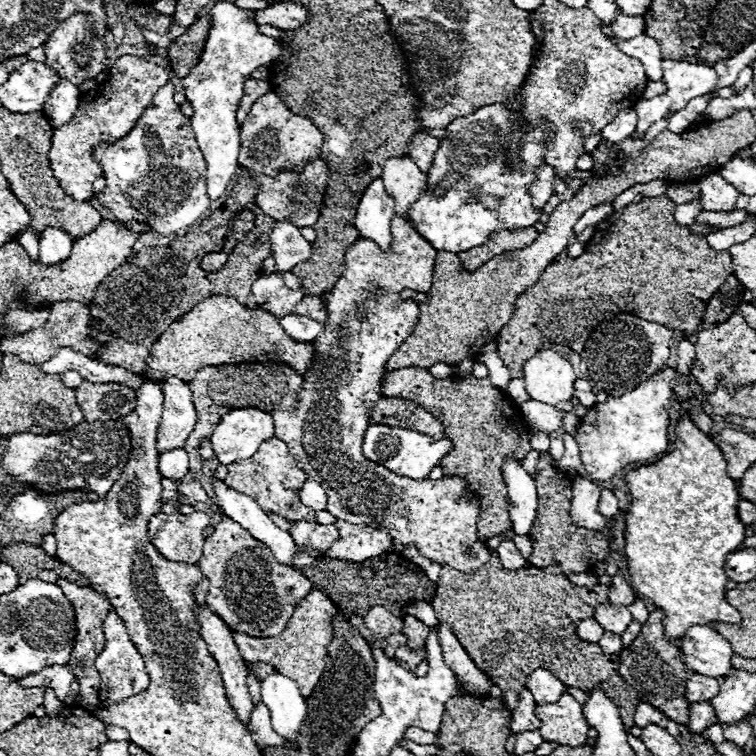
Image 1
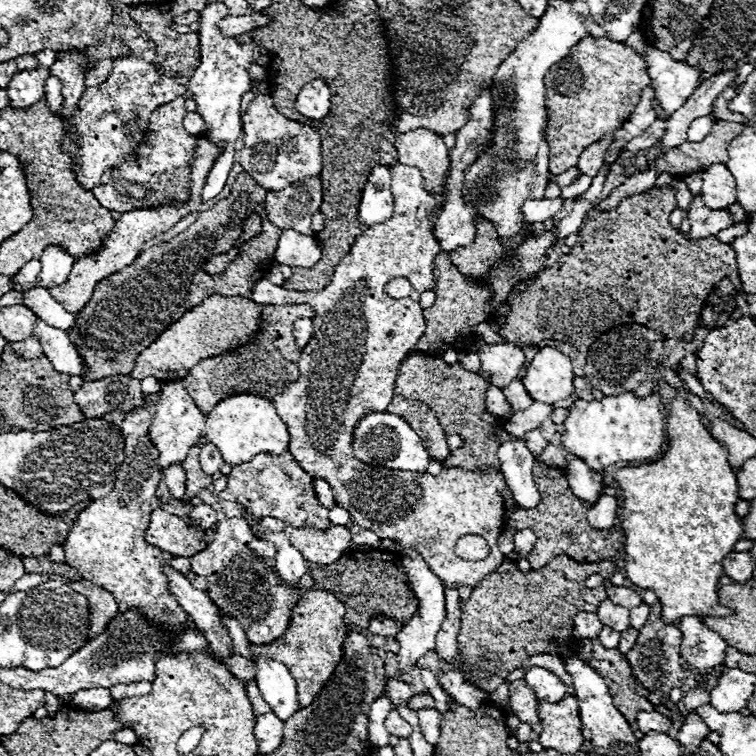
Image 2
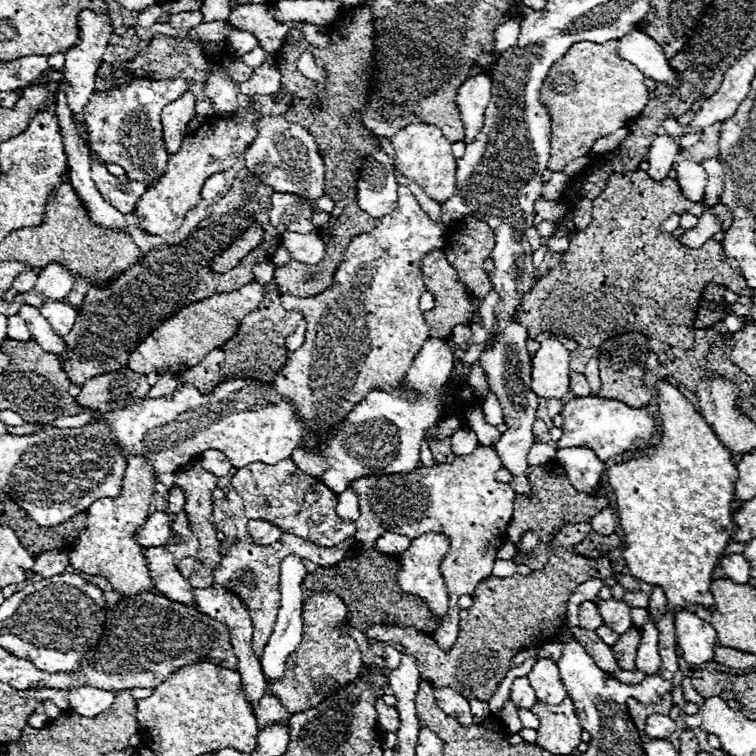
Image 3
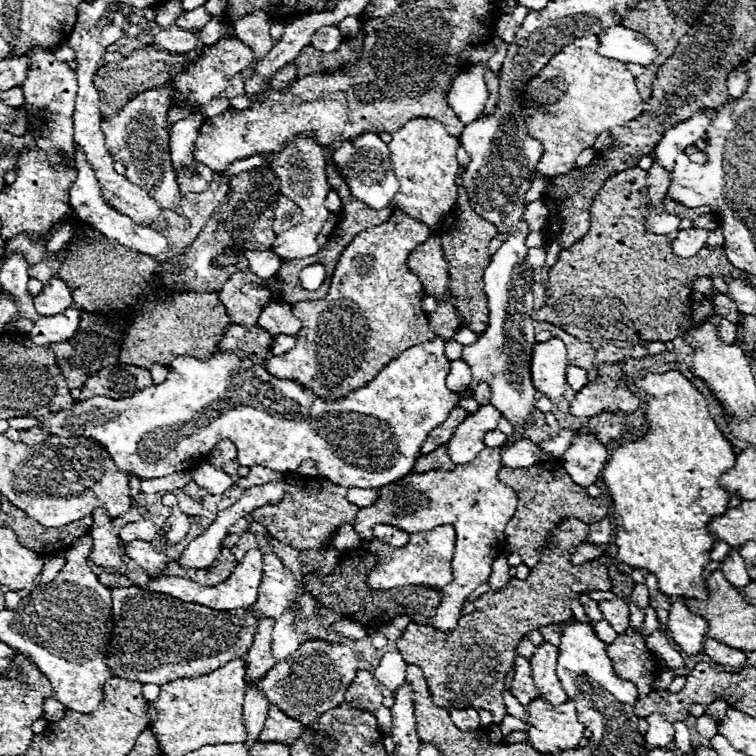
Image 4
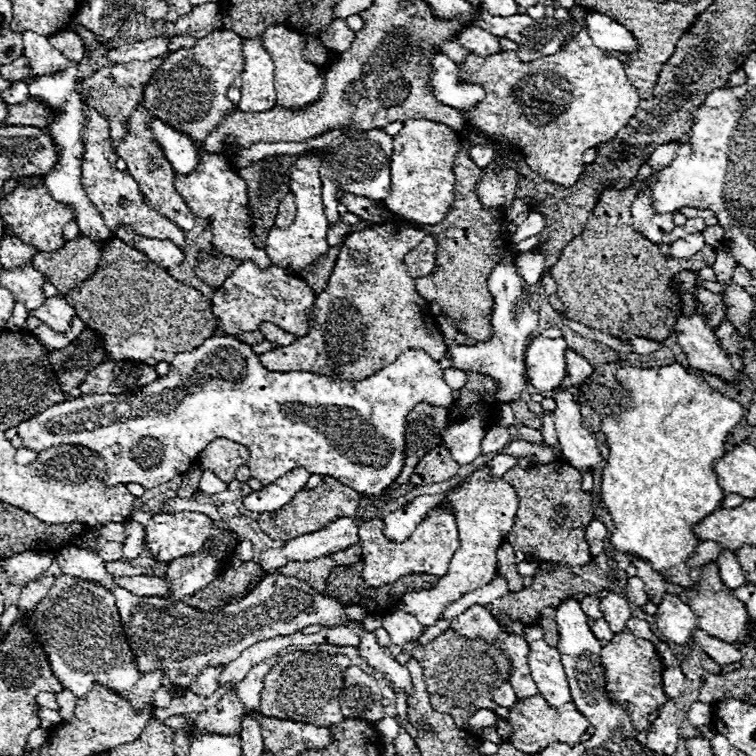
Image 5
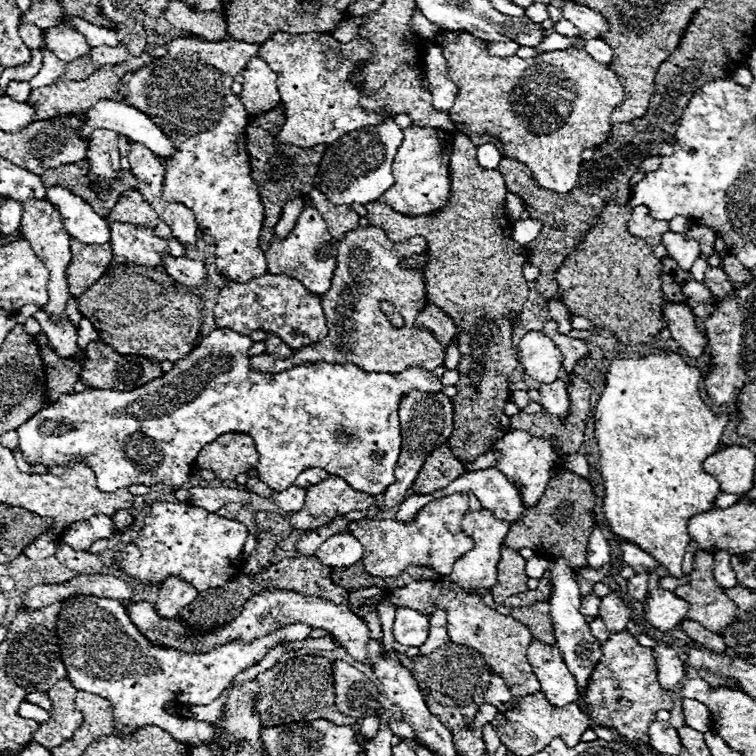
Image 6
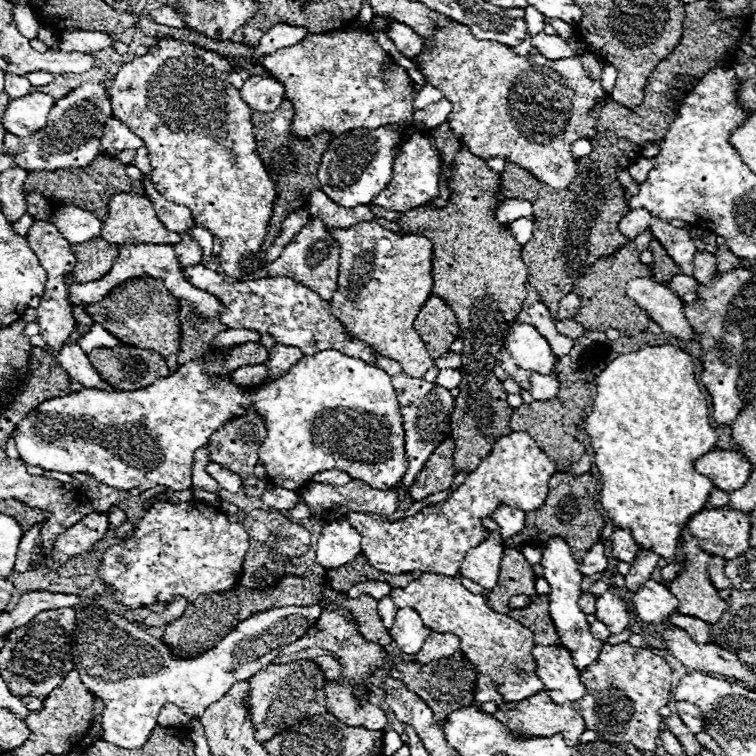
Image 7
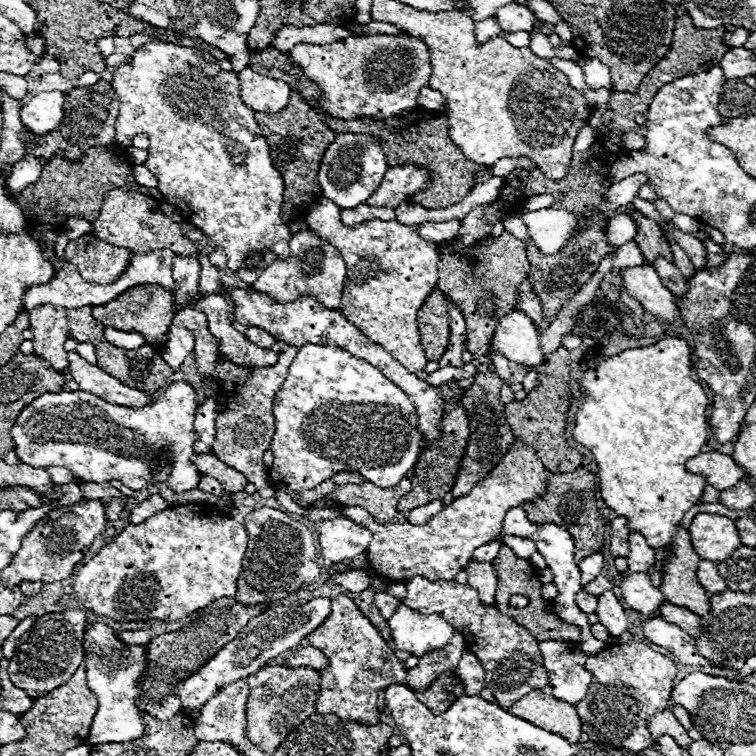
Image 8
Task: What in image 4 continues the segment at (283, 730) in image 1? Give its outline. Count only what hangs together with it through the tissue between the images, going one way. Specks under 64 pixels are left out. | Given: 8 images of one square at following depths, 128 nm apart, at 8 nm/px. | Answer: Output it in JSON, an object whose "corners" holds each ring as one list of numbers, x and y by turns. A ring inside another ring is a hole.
{"corners":[[286,608,282,618,278,618,272,628,272,654,276,662,286,660,292,652,298,650,300,642,294,626,296,626,296,612,294,608]]}

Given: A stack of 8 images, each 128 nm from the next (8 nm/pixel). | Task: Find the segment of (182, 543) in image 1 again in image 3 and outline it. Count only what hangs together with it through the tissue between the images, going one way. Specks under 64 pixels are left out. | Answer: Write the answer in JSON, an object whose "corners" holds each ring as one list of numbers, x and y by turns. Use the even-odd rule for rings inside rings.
{"corners":[[154,512,148,516,146,526,142,526,136,532,136,540,138,544,146,546,168,546,168,544,176,544,182,542,180,538,176,538,172,534,172,520,168,518,166,512]]}

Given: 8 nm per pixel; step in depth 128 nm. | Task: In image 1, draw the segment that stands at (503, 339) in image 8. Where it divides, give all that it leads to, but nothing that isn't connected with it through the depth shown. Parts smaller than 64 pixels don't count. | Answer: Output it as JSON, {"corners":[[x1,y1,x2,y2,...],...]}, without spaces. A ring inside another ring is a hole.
{"corners":[[538,350,524,366,526,392,536,402,558,406,574,396,572,364,554,350]]}

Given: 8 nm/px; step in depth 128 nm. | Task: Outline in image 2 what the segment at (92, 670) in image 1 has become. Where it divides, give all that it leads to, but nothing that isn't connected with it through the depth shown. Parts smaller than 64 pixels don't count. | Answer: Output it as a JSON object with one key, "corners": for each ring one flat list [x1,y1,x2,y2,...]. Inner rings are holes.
{"corners":[[88,580,80,582,68,582,68,586,78,592,88,596,88,612,90,612,90,632,88,640,94,640,106,626,108,622,116,616,118,612,118,602,112,598,112,594]]}

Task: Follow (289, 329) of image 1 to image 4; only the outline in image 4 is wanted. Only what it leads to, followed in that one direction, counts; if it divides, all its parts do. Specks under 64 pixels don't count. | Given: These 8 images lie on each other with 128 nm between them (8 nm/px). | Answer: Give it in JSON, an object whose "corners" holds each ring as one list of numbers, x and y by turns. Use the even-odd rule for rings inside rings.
{"corners":[[280,334,272,344,272,352,274,354,284,354,284,352,292,350,296,346,296,342,298,342,298,334,296,336,282,336]]}

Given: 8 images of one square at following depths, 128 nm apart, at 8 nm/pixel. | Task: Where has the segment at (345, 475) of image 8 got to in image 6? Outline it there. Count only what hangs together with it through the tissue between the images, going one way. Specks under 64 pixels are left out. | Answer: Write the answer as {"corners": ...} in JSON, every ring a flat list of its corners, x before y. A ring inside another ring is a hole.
{"corners":[[312,468,312,470,304,470,296,480,294,480,294,486,298,488,308,488,308,486,314,486,322,480,326,480,330,474,326,470,320,470,320,468]]}

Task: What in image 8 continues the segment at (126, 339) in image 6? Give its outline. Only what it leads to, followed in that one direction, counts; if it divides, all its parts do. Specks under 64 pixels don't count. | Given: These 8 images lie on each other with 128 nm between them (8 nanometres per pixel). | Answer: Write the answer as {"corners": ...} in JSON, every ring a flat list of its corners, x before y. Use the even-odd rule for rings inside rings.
{"corners":[[142,284,142,286,132,286,130,290,122,292,118,298,114,298,114,302,108,302,104,306,94,306,92,308,92,316,108,328,116,328,116,330,134,330,140,332,148,344,156,344,160,342,160,338,164,334,168,334,168,328,172,324,174,318,174,302,172,302,172,294,168,290,164,290,158,284]]}

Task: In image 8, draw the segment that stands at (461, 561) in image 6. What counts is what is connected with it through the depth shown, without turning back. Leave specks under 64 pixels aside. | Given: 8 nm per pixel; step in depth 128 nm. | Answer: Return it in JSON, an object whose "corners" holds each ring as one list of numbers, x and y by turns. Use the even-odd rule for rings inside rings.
{"corners":[[470,560,464,568,468,574,468,584,474,586,480,594,480,600,486,606,494,606,494,594,496,594,496,570,492,562,474,562]]}

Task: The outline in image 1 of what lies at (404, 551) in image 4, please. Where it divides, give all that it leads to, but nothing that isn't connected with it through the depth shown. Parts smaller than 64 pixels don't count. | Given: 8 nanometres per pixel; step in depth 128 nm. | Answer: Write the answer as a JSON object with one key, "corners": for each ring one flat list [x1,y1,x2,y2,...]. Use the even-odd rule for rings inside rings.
{"corners":[[404,618,404,628,402,632,406,634,408,638,408,648,412,650,424,650,424,644,426,644,426,636,430,634,430,628,424,626,420,620,416,618]]}

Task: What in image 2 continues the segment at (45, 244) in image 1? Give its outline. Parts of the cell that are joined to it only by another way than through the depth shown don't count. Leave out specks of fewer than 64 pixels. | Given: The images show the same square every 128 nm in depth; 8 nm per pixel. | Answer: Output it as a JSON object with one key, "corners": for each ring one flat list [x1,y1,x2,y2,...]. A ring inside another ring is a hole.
{"corners":[[52,244,42,252,40,262,42,262,42,272,38,274,38,286,50,288,54,284,66,282,74,260,62,246]]}

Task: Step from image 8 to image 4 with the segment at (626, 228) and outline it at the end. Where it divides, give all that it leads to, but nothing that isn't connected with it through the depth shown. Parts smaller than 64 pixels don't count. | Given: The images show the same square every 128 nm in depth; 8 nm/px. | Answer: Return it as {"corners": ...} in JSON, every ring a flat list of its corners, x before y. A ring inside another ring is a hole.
{"corners":[[654,162,652,168,648,170,648,200,652,202,652,206,660,208,668,186,670,186,670,172,662,168,658,162],[654,212,650,218,648,218,648,226,650,226,650,232,654,234,670,234,674,230,678,230,678,224,680,224,680,218,672,216,672,214,658,214]]}

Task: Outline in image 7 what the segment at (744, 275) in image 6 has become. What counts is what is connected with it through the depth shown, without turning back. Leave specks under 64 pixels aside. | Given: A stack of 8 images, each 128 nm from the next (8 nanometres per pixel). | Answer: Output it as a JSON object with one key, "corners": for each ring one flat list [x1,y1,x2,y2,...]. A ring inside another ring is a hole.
{"corners":[[718,246,718,252,716,252,714,256,716,256,716,266,718,266,718,270,720,270,722,274,734,270,734,266,742,266,740,260,738,260,726,246]]}

